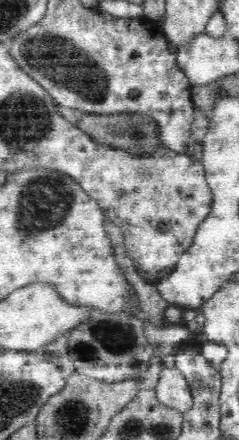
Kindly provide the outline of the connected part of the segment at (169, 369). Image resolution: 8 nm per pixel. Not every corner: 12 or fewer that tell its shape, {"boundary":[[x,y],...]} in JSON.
{"boundary":[[171,362],[155,394],[181,414],[193,408],[187,378]]}

